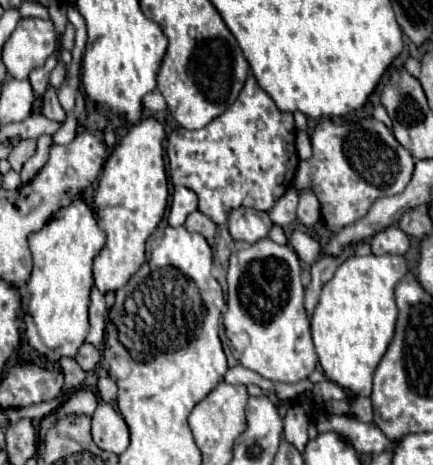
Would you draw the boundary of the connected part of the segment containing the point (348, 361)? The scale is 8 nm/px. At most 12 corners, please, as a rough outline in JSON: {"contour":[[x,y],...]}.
{"contour":[[351,256],[311,316],[319,364],[353,396],[395,330],[405,256]]}

